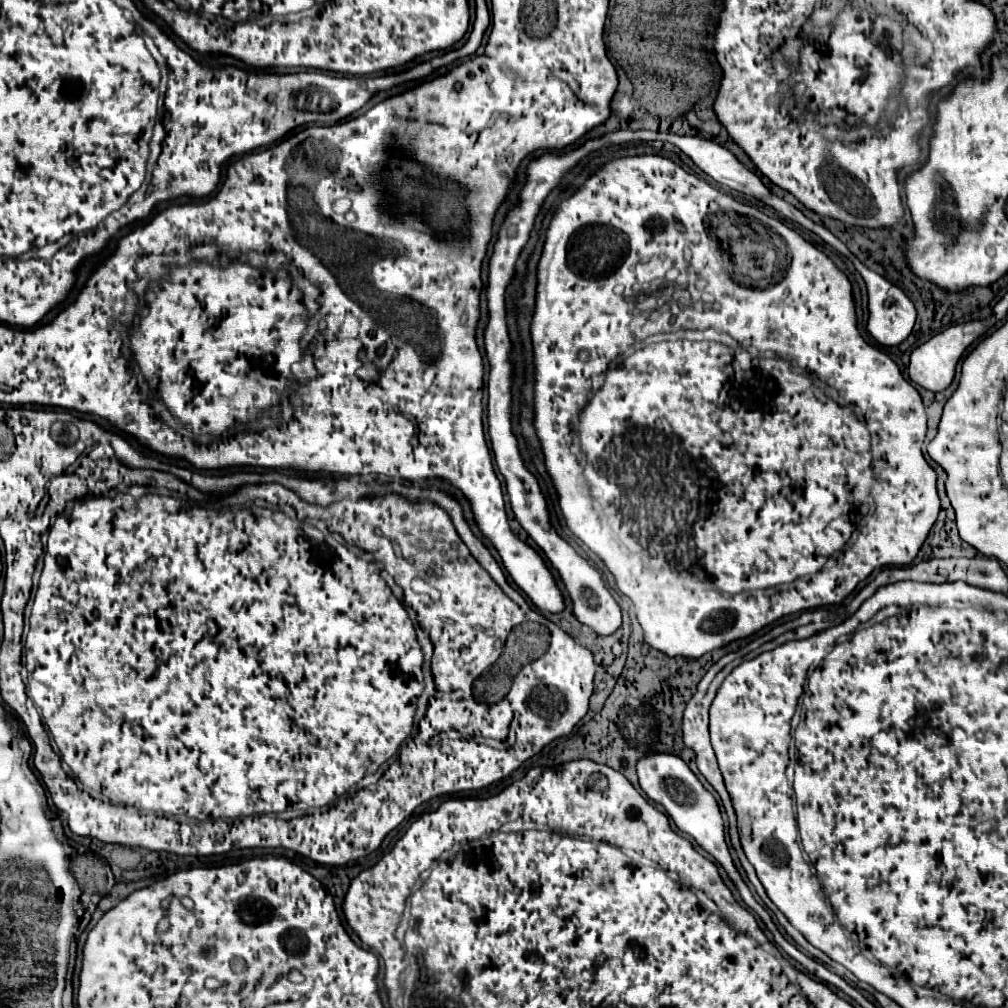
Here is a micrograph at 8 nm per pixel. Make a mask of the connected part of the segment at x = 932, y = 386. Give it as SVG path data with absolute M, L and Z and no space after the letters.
M983 322L957 324L957 326L947 328L947 330L941 332L941 334L933 336L933 338L927 340L925 344L921 344L919 348L915 348L915 350L911 352L911 362L909 362L909 368L907 368L909 378L911 378L915 384L919 384L919 386L923 386L923 388L927 388L927 390L931 390L931 392L941 392L941 390L945 390L945 388L953 382L955 366L957 366L959 358L963 356L963 352L965 352L979 336L983 336L983 332L985 332L983 328L987 330L987 324L983 324Z

